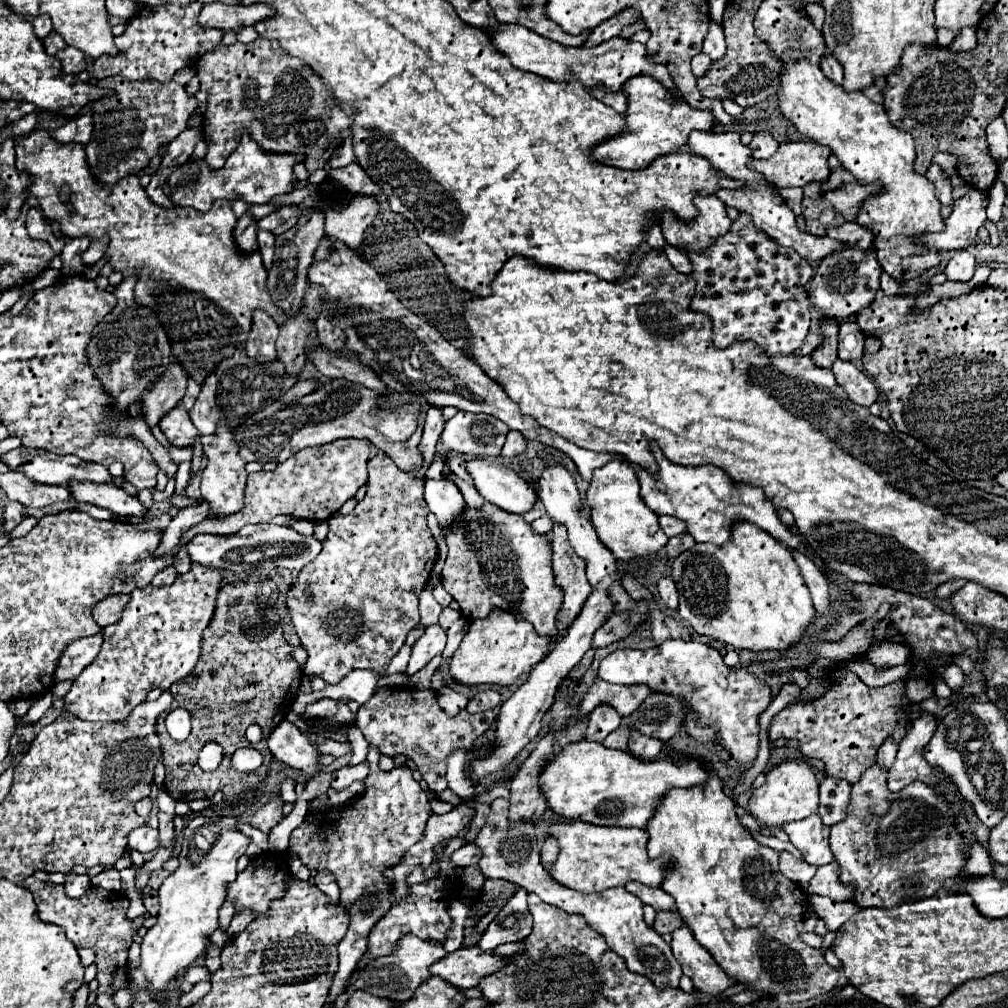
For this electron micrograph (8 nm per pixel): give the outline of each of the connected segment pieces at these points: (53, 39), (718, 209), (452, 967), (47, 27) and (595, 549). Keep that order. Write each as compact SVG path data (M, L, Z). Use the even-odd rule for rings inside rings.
M51 32L47 38L45 38L45 50L47 50L47 54L49 56L55 56L59 50L63 50L67 44L65 44L65 40L61 38L61 36L57 36L55 32Z
M697 194L693 198L693 204L699 214L689 222L683 222L669 210L661 214L665 240L673 246L679 246L681 250L703 250L709 246L709 242L713 242L713 238L717 238L717 234L725 234L731 226L725 204L717 196Z
M471 946L449 952L445 958L431 964L429 972L457 988L473 988L481 976L493 974L493 970L499 970L505 962L507 960L501 956L493 956L491 952L483 952L477 950L477 946Z
M43 14L43 16L35 16L35 18L33 18L33 30L35 30L37 38L43 40L43 38L51 32L51 18L49 18L47 14Z
M563 466L545 468L543 476L539 478L537 496L539 496L541 502L545 504L547 516L549 516L553 522L563 524L563 526L567 528L569 544L573 546L575 554L577 554L579 558L583 558L585 564L587 564L587 580L589 580L591 588L597 588L597 584L599 584L605 576L617 572L619 562L613 558L613 554L609 554L609 550L605 550L605 546L603 546L601 540L597 538L591 518L587 516L585 508L581 508L581 506L583 506L583 504L581 504L581 494L579 494L579 490L577 490L577 486L575 486L573 476L567 472L567 468L563 468Z

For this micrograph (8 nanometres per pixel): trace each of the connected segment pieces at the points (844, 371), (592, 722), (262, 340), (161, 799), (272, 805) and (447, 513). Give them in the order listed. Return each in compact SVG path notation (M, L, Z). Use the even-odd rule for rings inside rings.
M837 360L833 364L837 384L847 392L849 400L859 406L871 406L877 400L877 388L869 376L865 376L853 362Z
M601 704L589 714L589 726L585 738L593 742L603 742L609 732L619 728L619 724L621 724L619 712L609 704Z
M257 310L257 314L253 314L253 328L249 334L249 342L245 346L247 356L249 358L269 356L269 360L277 360L277 352L275 352L277 334L279 334L279 326L275 324L275 320L269 318L269 314L265 314L263 310Z
M161 792L157 796L159 811L164 813L175 813L176 800L166 792Z
M269 800L267 804L263 804L255 814L253 814L253 820L251 824L255 828L259 828L261 832L269 834L271 828L275 824L279 824L283 820L283 802L281 800Z
M425 480L425 502L437 516L441 530L451 528L465 512L465 500L451 480Z

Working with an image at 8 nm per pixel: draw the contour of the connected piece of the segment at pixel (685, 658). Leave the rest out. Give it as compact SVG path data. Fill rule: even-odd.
M665 640L661 648L649 648L645 652L617 648L599 666L599 676L615 684L647 684L657 692L675 692L689 702L689 708L697 718L687 718L687 732L699 742L717 740L729 754L749 764L757 758L759 750L759 714L769 706L771 690L745 670L733 670L723 664L719 650L703 642Z

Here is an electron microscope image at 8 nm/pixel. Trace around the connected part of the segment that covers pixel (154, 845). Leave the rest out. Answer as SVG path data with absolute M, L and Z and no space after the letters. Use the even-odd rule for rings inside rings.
M141 826L129 834L129 848L139 852L153 852L159 848L159 832L151 826Z

